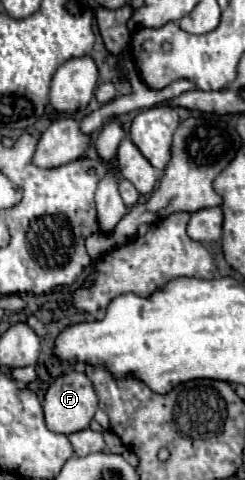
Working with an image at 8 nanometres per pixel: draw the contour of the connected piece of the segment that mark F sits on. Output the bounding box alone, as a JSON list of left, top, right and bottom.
[43,372,97,434]

